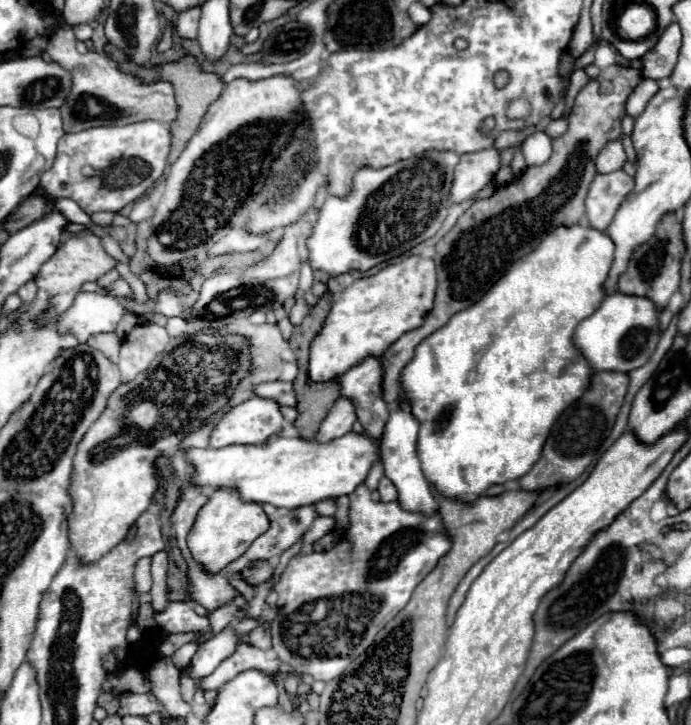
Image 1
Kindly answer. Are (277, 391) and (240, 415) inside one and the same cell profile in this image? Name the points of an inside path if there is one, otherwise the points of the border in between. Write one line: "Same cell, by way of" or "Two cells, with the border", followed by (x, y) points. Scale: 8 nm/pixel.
Two cells, with the border (255, 396), (258, 396), (259, 398), (266, 398), (270, 401), (278, 402), (278, 405), (280, 405)

